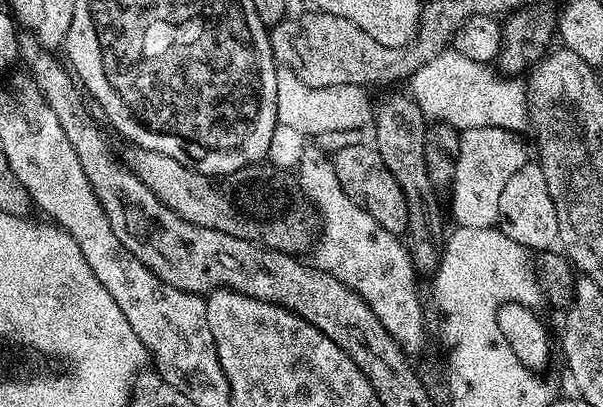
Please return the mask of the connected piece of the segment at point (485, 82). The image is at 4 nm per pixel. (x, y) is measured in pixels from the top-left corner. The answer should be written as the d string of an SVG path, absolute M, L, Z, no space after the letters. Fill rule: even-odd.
M452 48L439 52L435 60L427 60L427 64L408 79L407 90L426 119L445 122L458 131L503 128L521 132L529 126L525 82L520 77L498 72L492 65L471 60Z

